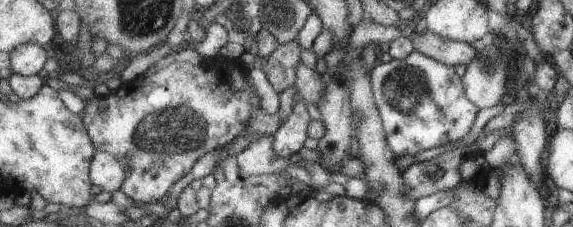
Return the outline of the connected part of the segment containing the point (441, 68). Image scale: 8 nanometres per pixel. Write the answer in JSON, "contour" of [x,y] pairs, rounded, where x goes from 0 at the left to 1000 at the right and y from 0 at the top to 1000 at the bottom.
{"contour":[[[726,225],[698,264],[656,282],[646,313],[646,379],[670,617],[691,692],[723,687],[747,652],[803,617],[818,581],[836,489],[813,432],[792,295],[768,282]]]}

